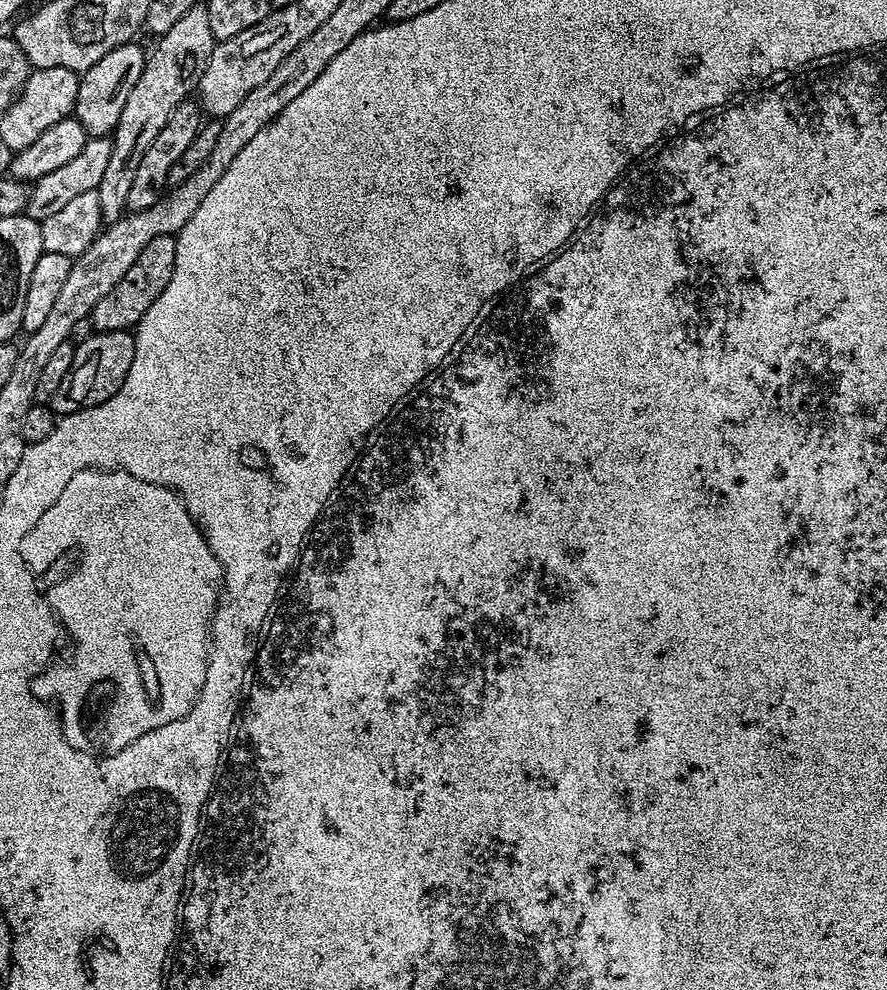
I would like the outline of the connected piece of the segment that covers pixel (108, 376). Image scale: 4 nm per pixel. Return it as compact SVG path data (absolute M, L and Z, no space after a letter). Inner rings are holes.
M93 331L92 336L86 338L86 342L77 344L74 362L70 362L70 374L62 378L50 402L50 407L57 417L69 416L78 410L98 406L117 392L122 382L126 382L126 374L130 374L130 362L134 362L135 341L135 335L131 331Z

